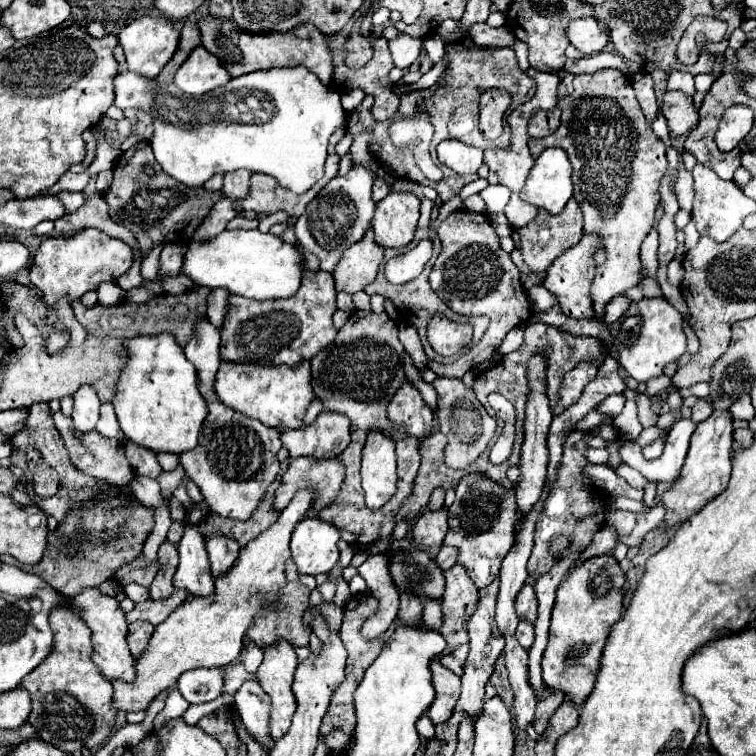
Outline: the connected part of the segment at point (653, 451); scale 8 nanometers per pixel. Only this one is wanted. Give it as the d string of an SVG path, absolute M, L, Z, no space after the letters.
M663 429L661 437L657 437L657 439L655 439L651 445L643 447L642 454L645 459L653 460L657 459L657 457L661 457L661 453L663 453L663 447L665 447L665 437L667 437L667 433L669 433L669 429Z

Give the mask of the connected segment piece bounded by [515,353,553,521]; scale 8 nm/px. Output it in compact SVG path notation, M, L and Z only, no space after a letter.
M537 353L535 357L531 357L529 367L527 367L527 375L531 381L531 397L527 399L527 409L525 409L525 439L521 445L521 461L519 461L519 473L521 479L515 483L515 497L517 497L517 505L519 505L519 521L523 521L523 513L527 513L527 509L533 509L535 501L539 501L541 493L543 493L543 485L547 479L547 433L549 433L549 425L553 419L549 401L547 401L547 393L543 393L545 389L545 369L547 369L547 359Z

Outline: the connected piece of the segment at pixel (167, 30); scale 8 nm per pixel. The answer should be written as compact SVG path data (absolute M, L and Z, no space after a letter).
M159 15L159 17L139 17L133 23L129 23L119 33L119 43L127 57L127 69L139 71L141 75L155 79L161 69L171 61L177 45L179 45L179 27L175 21Z

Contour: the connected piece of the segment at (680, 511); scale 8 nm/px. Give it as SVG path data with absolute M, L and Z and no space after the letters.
M715 411L717 417L709 417L701 421L691 435L691 447L687 451L679 481L671 485L661 497L659 503L667 509L661 525L657 531L667 531L669 527L687 521L691 515L695 515L703 505L707 505L711 499L715 499L723 489L727 489L729 475L731 475L731 443L733 443L733 425L731 425L731 413L729 411Z

